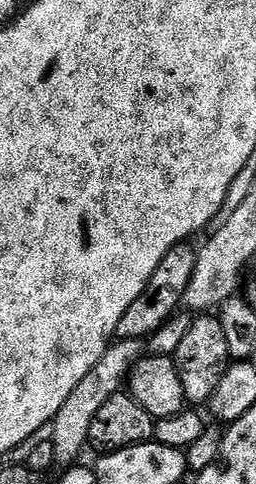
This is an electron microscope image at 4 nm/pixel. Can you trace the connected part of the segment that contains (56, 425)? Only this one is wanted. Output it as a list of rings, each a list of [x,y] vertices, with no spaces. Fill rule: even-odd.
[[[120,339],[112,343],[104,356],[95,364],[91,371],[81,379],[78,387],[71,392],[62,408],[51,423],[51,441],[56,452],[56,463],[65,468],[76,463],[84,448],[88,445],[91,423],[99,409],[103,408],[111,396],[122,391],[124,383],[128,381],[129,371],[146,351],[146,343],[142,339]]]

